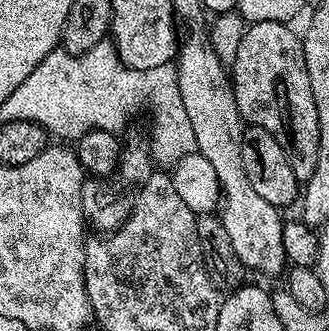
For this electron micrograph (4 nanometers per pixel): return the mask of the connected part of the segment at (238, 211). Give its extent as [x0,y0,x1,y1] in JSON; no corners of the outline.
[175,32,287,277]

